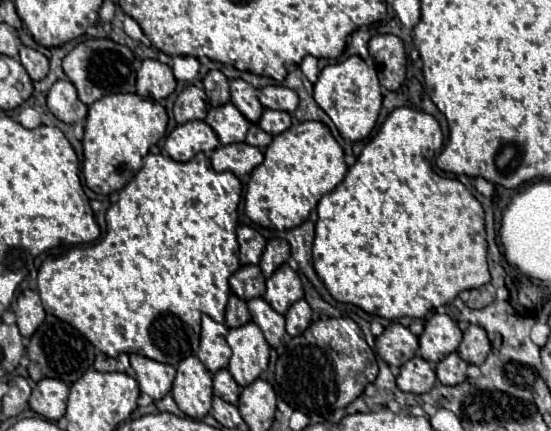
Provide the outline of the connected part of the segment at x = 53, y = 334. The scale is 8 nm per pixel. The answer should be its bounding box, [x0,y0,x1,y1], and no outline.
[28,315,96,387]

